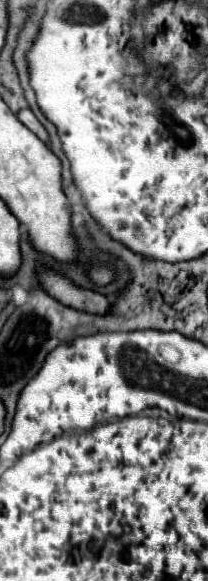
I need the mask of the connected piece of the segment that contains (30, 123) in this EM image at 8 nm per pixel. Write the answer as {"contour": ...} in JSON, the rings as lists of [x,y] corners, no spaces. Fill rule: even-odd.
{"contour":[[[22,109],[20,113],[18,113],[18,119],[38,137],[38,139],[42,139],[44,143],[48,143],[50,141],[50,137],[48,137],[48,131],[46,131],[46,127],[36,119],[36,115],[30,111],[30,109]]]}

